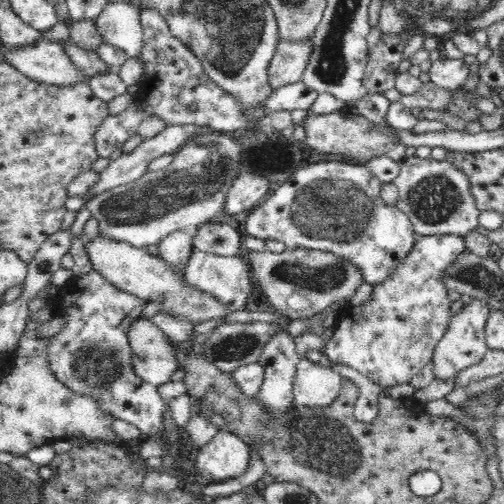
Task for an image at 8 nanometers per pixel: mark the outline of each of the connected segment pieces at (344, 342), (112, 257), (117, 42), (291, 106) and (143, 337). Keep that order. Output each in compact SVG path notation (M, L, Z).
M452 234L419 237L416 245L397 270L383 283L373 286L369 304L360 307L346 306L345 320L336 322L335 331L326 341L325 349L328 359L334 364L344 364L358 370L368 382L371 380L383 388L392 388L398 384L408 384L412 377L418 375L424 366L432 361L434 350L450 324L451 302L448 288L443 280L443 273L466 251L466 242L462 236Z
M98 236L85 247L93 270L101 275L112 291L135 295L146 303L160 302L165 311L176 318L187 318L190 322L220 320L230 314L230 307L221 304L212 294L207 294L190 284L185 276L159 256L152 256L147 248L136 248L128 243L116 242Z
M109 2L95 20L104 42L123 50L129 58L141 58L144 39L140 7L132 2Z
M294 82L288 86L280 86L272 90L272 94L264 100L264 116L274 111L306 110L310 111L319 92L306 86L304 82Z
M140 318L129 326L127 332L129 345L132 348L132 369L144 382L154 386L170 381L170 377L177 372L178 361L174 357L172 346L165 332L150 319Z

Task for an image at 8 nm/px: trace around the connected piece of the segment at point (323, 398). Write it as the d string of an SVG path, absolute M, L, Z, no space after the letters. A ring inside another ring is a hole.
M302 357L292 384L294 406L326 408L338 398L340 388L342 377L338 373Z

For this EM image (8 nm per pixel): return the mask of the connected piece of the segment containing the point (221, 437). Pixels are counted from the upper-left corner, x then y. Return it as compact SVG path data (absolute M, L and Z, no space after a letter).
M220 427L216 436L200 447L196 454L194 462L194 472L199 474L204 479L204 482L218 483L236 478L246 472L250 462L249 446L237 434L228 431L226 428Z

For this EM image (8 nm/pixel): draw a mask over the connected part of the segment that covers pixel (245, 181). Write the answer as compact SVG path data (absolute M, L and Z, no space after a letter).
M239 174L232 182L224 201L224 212L228 215L252 210L269 192L268 178L258 174Z

